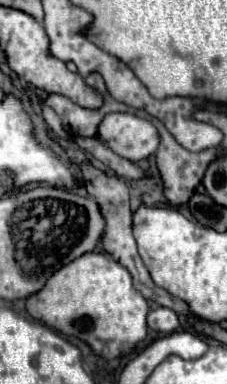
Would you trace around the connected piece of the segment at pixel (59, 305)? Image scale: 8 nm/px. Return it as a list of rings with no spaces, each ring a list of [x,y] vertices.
[[[88,252],[76,260],[72,260],[68,266],[62,266],[48,278],[46,286],[26,298],[26,310],[28,314],[50,326],[62,336],[74,336],[82,342],[86,342],[96,356],[102,358],[118,358],[122,354],[128,354],[140,340],[146,338],[146,314],[148,314],[148,302],[146,298],[132,288],[132,278],[124,266],[120,266],[116,260],[112,260],[104,252]]]

